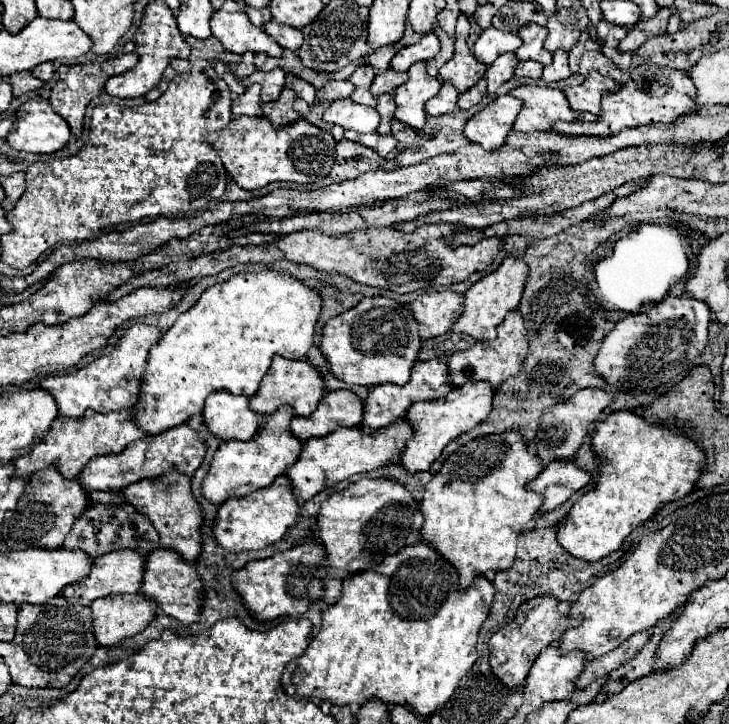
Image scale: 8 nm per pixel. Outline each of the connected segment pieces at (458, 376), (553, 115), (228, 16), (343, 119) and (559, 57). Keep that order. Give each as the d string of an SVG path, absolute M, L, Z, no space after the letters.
M515 309L497 327L497 337L493 341L477 341L471 349L457 351L449 357L451 383L459 387L467 381L489 381L491 387L497 389L507 377L519 371L519 365L523 363L527 353L529 353L529 337L527 337L521 313Z
M521 85L509 91L513 97L523 101L523 107L513 123L513 131L533 133L533 131L549 131L549 127L561 119L561 121L577 121L585 119L587 115L575 113L569 103L565 101L565 95L557 87L549 85Z
M225 1L219 11L211 17L211 31L223 43L227 51L233 53L267 53L271 57L281 55L281 45L277 45L261 27L255 27L239 3Z
M345 97L345 99L333 101L327 107L323 119L327 123L341 125L343 129L353 129L357 133L375 133L381 121L381 115L377 113L375 107L361 105L361 103L355 103L351 97Z
M557 49L555 55L553 55L553 63L543 69L541 79L545 83L555 83L555 81L561 81L561 79L565 79L569 75L571 75L571 69L569 69L569 61L567 61L567 51Z

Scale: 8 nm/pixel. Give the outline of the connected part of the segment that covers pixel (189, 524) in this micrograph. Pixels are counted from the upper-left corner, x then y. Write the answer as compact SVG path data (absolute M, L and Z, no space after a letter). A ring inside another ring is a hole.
M171 471L169 475L159 475L157 479L143 479L141 483L133 483L133 487L125 487L119 493L91 491L91 503L121 503L129 501L137 507L139 513L147 515L155 525L161 547L177 551L185 561L195 561L201 555L201 527L203 527L203 509L191 493L191 477L181 475L179 471Z

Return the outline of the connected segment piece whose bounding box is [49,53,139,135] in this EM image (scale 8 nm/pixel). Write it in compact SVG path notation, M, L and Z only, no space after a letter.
M123 53L121 57L115 57L115 59L111 59L111 61L91 61L91 63L85 63L85 65L61 65L61 67L57 69L59 75L57 75L55 87L51 89L49 101L51 101L51 107L53 107L63 119L67 119L73 135L81 135L85 109L87 109L87 105L89 105L91 99L95 99L95 97L99 97L99 95L103 93L105 81L107 81L109 77L113 77L113 75L119 75L119 73L129 71L137 61L139 61L139 55L137 55L137 53Z

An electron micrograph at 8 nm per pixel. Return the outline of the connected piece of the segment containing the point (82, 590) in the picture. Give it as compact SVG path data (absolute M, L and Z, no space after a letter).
M111 551L93 561L93 569L89 577L81 583L73 583L61 591L71 603L75 605L89 605L99 597L115 595L115 593L139 593L141 583L143 583L143 573L145 573L145 563L147 555L141 555L141 551Z

